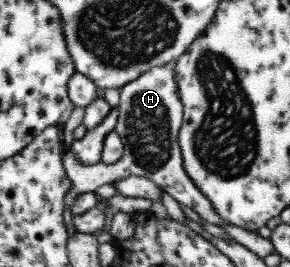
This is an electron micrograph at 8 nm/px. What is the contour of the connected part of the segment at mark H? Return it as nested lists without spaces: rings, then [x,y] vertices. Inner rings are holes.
[[[175,60],[151,67],[139,74],[135,80],[118,88],[120,91],[117,112],[119,113],[117,113],[114,131],[120,136],[122,155],[117,162],[108,165],[83,166],[69,152],[63,153],[63,170],[69,179],[71,189],[64,195],[62,207],[70,210],[78,195],[94,192],[103,184],[111,184],[119,178],[125,180],[129,175],[142,176],[161,187],[179,205],[189,207],[207,223],[216,227],[228,224],[215,213],[211,202],[193,185],[193,181],[183,171],[181,151],[176,141],[181,126],[183,103],[177,95],[177,83],[172,78],[175,76],[173,64]]]

